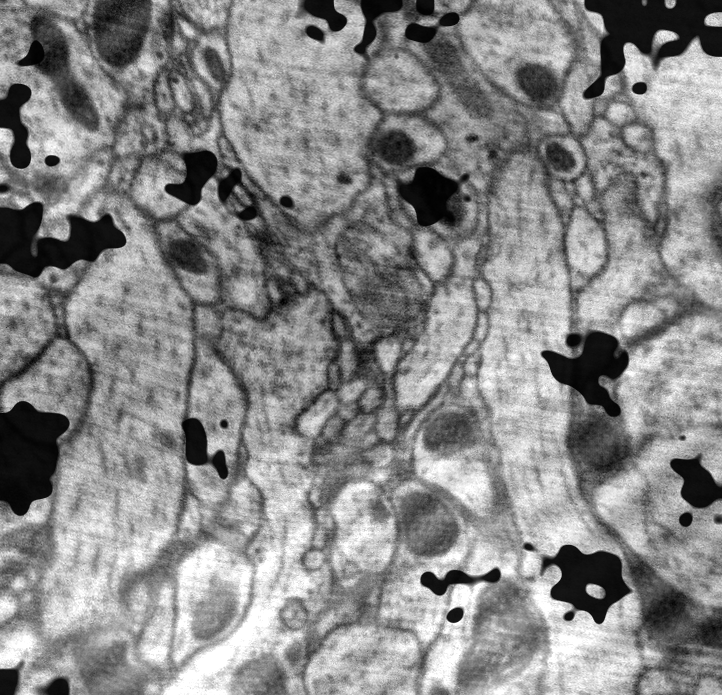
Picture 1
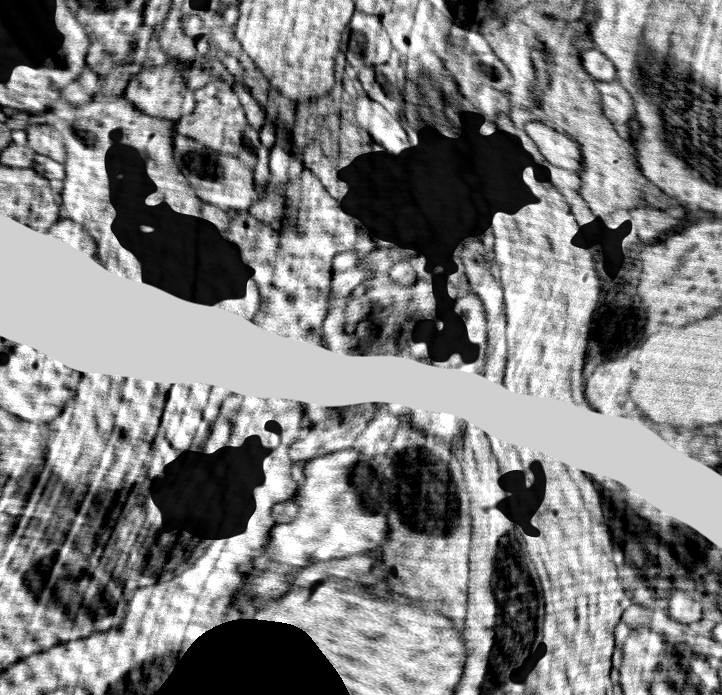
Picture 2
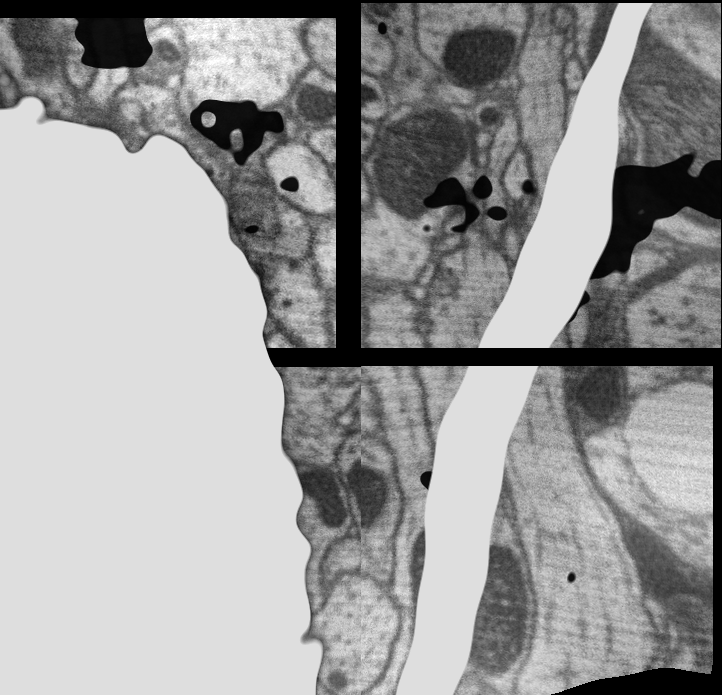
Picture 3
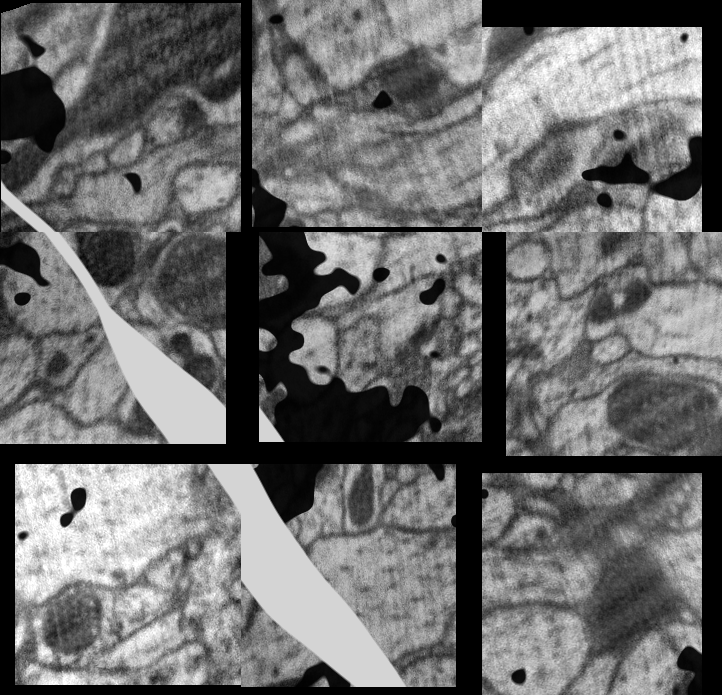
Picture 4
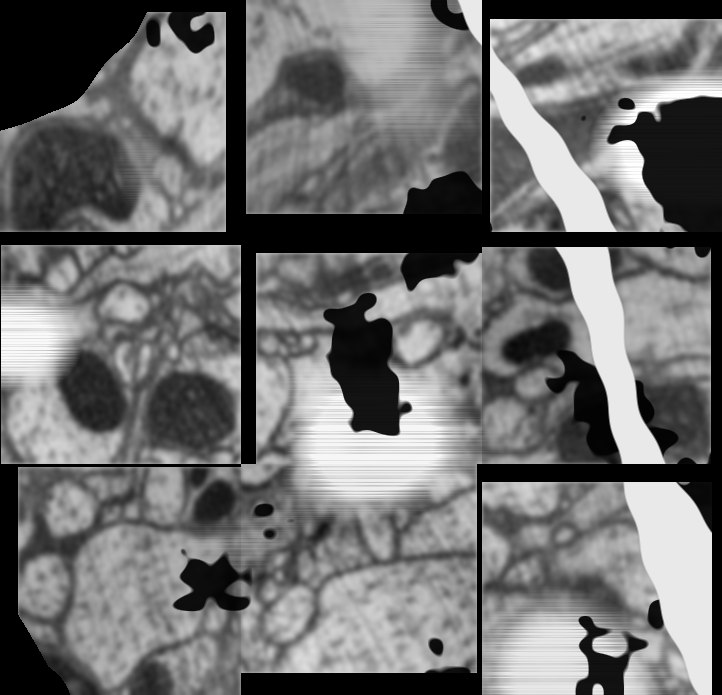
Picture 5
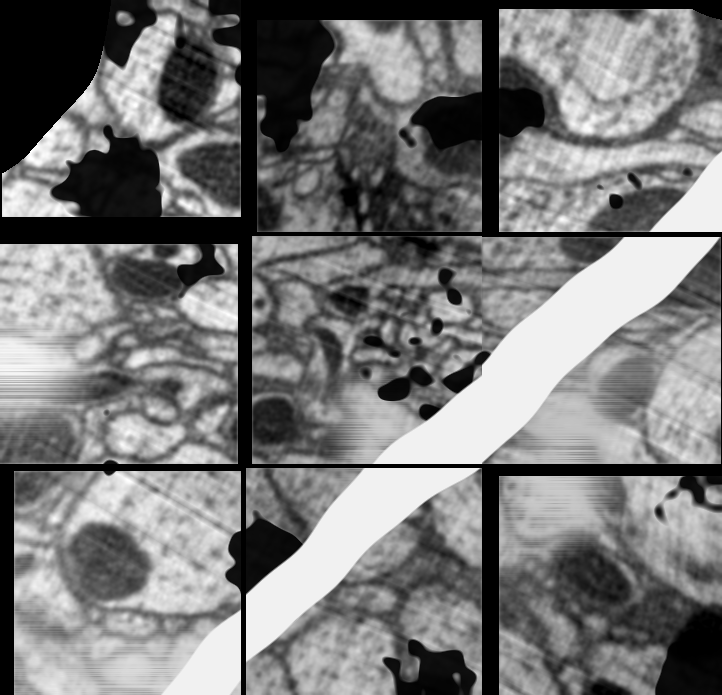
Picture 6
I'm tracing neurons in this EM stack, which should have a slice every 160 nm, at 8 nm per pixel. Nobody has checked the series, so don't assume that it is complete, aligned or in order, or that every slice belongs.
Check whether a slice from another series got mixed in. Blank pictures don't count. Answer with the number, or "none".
none

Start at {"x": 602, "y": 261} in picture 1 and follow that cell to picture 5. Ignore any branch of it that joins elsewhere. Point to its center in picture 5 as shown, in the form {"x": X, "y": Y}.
{"x": 127, "y": 303}

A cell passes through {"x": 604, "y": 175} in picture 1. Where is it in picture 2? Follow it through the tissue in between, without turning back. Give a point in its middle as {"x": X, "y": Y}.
{"x": 617, "y": 99}

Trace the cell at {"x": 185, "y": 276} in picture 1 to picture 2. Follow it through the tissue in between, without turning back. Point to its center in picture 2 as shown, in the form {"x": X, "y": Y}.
{"x": 219, "y": 180}

